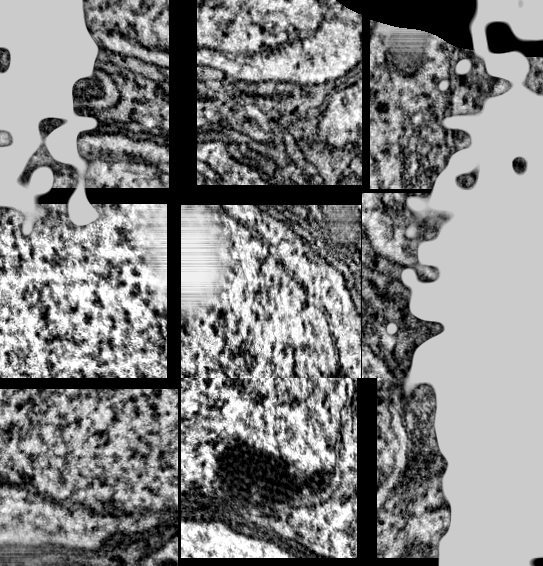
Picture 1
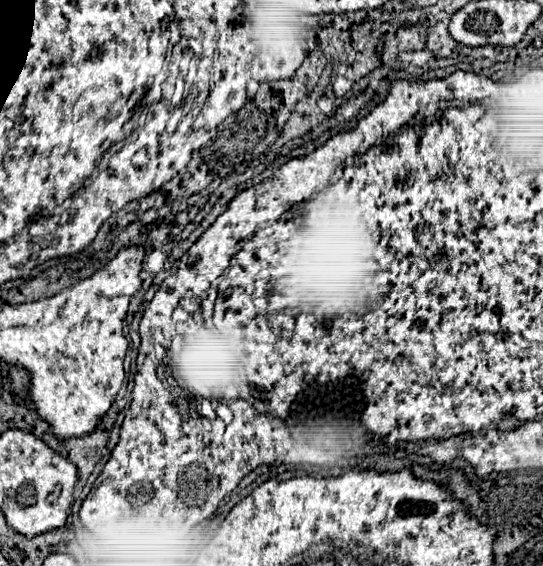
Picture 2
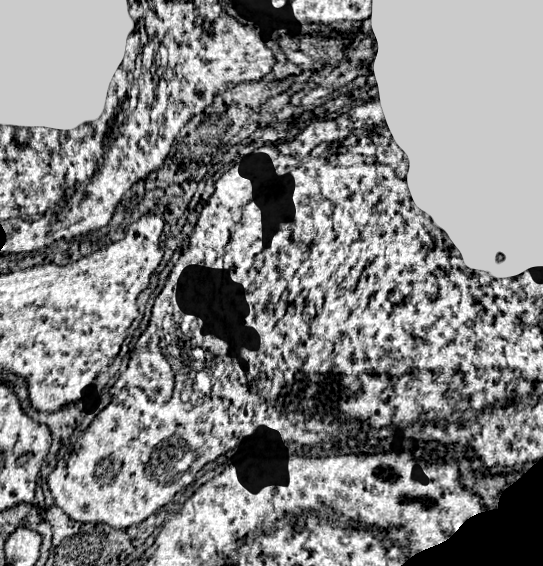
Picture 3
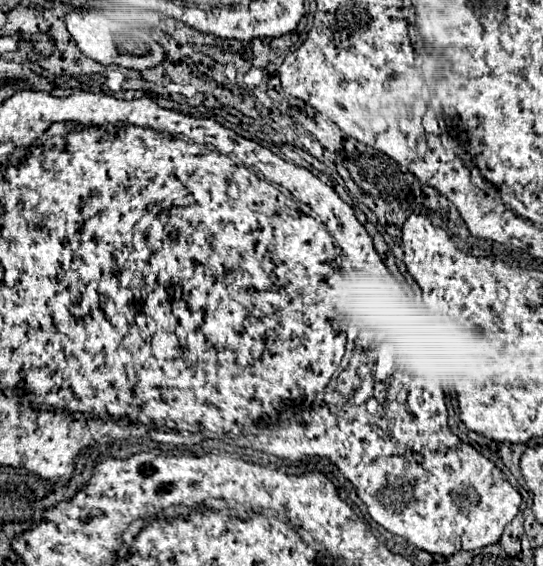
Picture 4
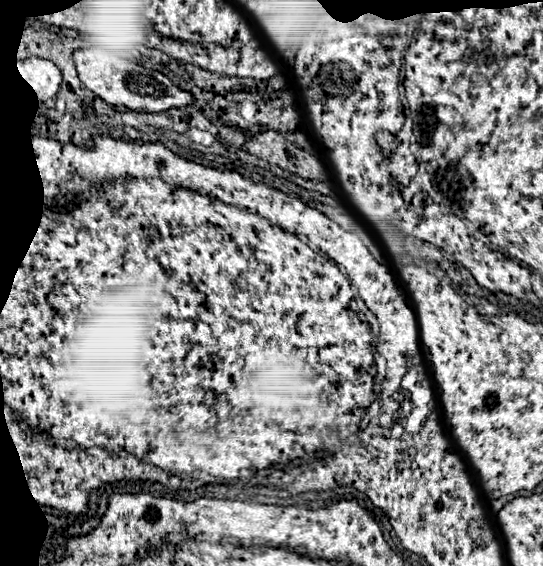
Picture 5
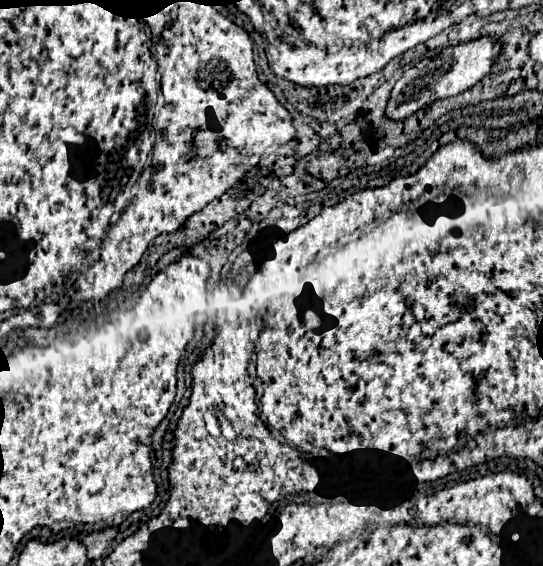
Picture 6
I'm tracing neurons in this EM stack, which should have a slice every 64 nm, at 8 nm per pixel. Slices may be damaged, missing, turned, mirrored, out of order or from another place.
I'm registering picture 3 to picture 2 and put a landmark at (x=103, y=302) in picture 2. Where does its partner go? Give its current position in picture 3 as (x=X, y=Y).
(x=116, y=277)

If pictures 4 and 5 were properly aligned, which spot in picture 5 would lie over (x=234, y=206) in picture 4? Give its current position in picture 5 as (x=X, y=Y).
(x=269, y=271)

